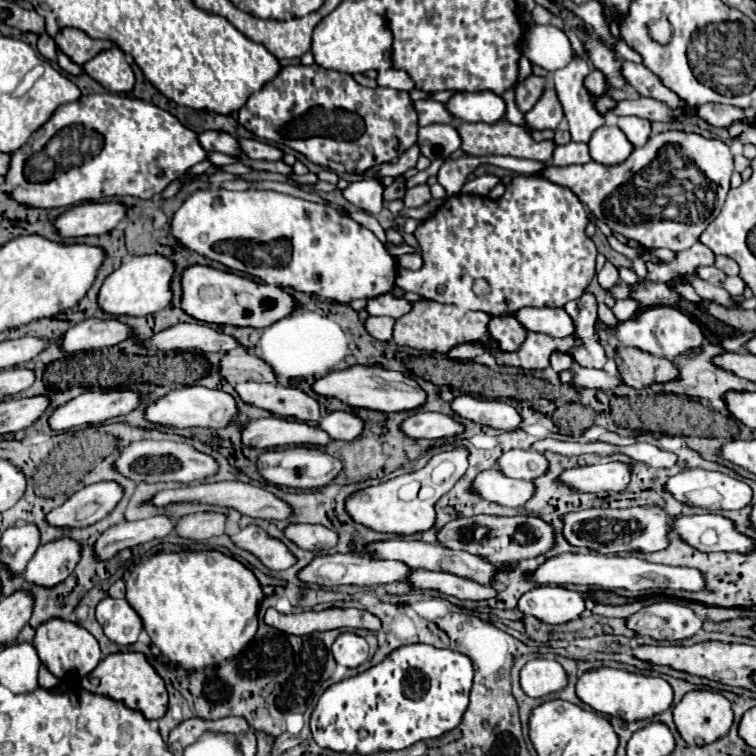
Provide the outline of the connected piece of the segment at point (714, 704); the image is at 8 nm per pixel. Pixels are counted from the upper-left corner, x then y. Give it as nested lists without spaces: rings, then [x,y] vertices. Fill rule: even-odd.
[[[692,690],[674,706],[674,724],[688,744],[708,744],[732,726],[730,702],[720,692]]]

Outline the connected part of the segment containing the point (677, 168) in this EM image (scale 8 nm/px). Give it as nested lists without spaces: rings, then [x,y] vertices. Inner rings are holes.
[[[662,132],[652,134],[646,146],[636,148],[628,160],[616,166],[604,166],[598,162],[588,162],[582,166],[548,166],[542,176],[550,182],[562,184],[570,188],[582,204],[586,204],[592,214],[606,222],[612,232],[622,234],[624,238],[632,238],[644,248],[670,248],[674,252],[682,252],[690,248],[694,242],[698,242],[704,228],[718,216],[726,194],[730,190],[730,176],[734,172],[734,162],[730,148],[722,140],[708,140],[700,134],[688,134],[688,132]],[[690,164],[694,164],[704,176],[690,176]]]

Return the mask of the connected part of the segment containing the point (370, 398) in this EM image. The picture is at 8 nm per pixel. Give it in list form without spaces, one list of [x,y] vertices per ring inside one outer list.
[[[356,364],[340,372],[330,372],[328,376],[314,382],[314,390],[322,396],[334,396],[350,406],[362,406],[362,408],[372,408],[380,412],[410,412],[426,404],[426,392],[420,388],[414,376],[386,370],[382,366]]]

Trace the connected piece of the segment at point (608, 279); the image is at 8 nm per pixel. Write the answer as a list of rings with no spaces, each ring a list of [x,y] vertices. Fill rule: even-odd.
[[[606,262],[604,264],[604,268],[598,272],[598,282],[600,282],[600,286],[604,288],[604,290],[608,290],[608,288],[612,288],[616,282],[618,282],[618,268],[612,264],[612,262]]]

